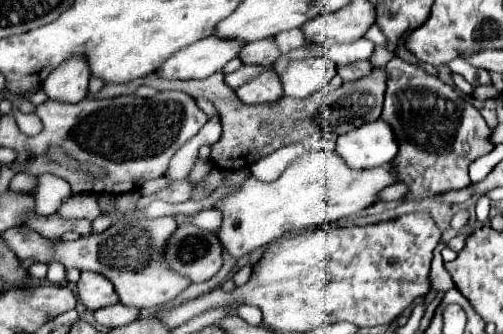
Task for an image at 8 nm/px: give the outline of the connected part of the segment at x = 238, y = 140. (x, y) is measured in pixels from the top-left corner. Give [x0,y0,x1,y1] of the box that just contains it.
[93,70,385,170]

